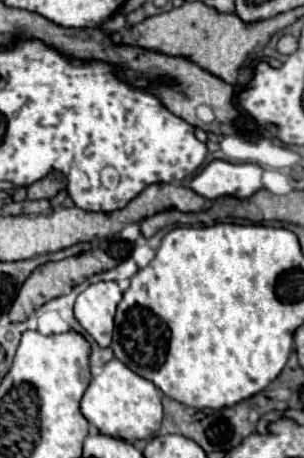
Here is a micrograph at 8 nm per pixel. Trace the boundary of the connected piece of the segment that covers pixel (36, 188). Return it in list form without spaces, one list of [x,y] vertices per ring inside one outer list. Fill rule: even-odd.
[[[58,171],[50,173],[44,179],[26,187],[28,199],[52,199],[54,195],[58,195],[64,189],[66,189],[66,177]]]

